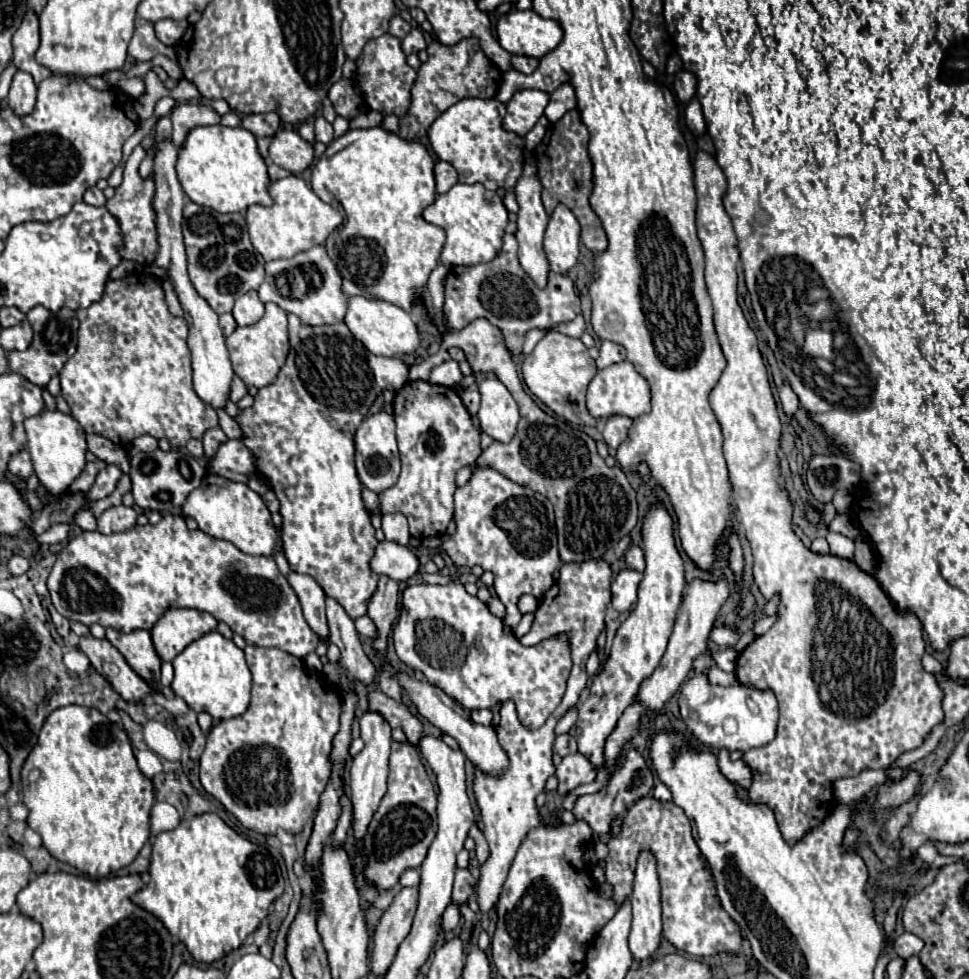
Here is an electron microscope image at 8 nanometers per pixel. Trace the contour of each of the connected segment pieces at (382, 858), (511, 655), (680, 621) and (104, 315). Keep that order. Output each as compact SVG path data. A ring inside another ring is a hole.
M407 742L391 744L389 758L389 788L385 798L379 804L379 810L373 814L369 832L365 836L367 868L365 876L379 890L389 890L399 882L399 876L407 868L419 868L425 860L425 854L437 832L437 794L433 784L421 764L417 750Z
M449 582L443 586L421 583L407 587L403 592L401 616L393 630L393 644L401 662L413 670L421 670L431 684L439 686L463 708L495 708L505 700L513 700L521 722L545 722L559 706L565 694L567 676L571 672L571 656L565 636L543 640L529 648L521 646L511 632L509 636L505 634L501 618L493 616L485 602L471 596L461 582Z
M721 578L719 582L703 582L703 580L693 580L691 584L687 584L685 588L685 598L681 602L681 610L679 610L679 616L677 616L677 622L675 622L675 628L673 628L673 634L669 638L669 646L665 650L665 656L661 658L661 664L655 668L655 672L643 682L641 690L639 690L639 696L637 696L637 702L631 704L625 714L621 716L615 732L607 738L607 744L605 744L605 762L607 762L607 768L613 768L613 764L619 760L621 756L621 750L625 746L627 740L631 740L635 736L635 732L639 730L639 722L643 718L643 714L647 710L659 710L677 690L679 686L683 684L683 680L687 678L689 670L691 670L691 664L693 660L705 650L707 646L707 638L709 638L709 632L713 628L713 622L719 614L719 608L721 604L727 600L729 596L729 586L727 586L727 580Z
M129 274L129 276L119 278L119 280L109 280L105 284L101 300L95 302L89 308L77 310L77 318L81 322L77 352L69 358L69 362L63 366L59 376L61 376L61 394L67 400L67 404L71 408L71 414L77 418L77 422L83 426L83 430L87 434L101 434L101 436L109 438L115 446L121 446L121 448L129 446L135 438L139 438L143 434L149 434L149 436L153 436L157 440L159 438L169 438L169 440L177 438L177 442L171 442L171 446L181 448L181 446L187 444L189 438L199 438L201 440L205 430L217 426L217 414L215 414L213 406L209 406L207 402L201 402L201 398L197 398L197 394L193 390L193 368L191 368L189 346L187 346L187 322L185 322L185 318L175 318L175 316L169 314L169 308L167 308L167 302L165 302L165 292L163 292L159 280L153 274L145 274L145 278L137 276L137 274Z

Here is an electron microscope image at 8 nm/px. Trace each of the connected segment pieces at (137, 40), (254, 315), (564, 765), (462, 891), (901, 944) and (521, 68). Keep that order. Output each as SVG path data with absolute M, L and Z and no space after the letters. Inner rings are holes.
M141 24L137 26L133 38L131 38L131 44L129 44L129 54L139 60L139 62L149 62L153 60L157 54L163 54L171 60L175 60L175 50L173 48L167 48L165 44L161 44L155 36L155 30L153 30L153 24Z
M251 290L247 294L243 294L241 298L235 300L235 306L233 306L233 318L239 326L251 326L255 324L261 316L263 316L263 302L259 300L257 292Z
M581 754L565 756L555 770L555 776L559 780L557 794L563 798L565 794L569 794L569 790L573 790L581 784L591 784L595 780L595 772L597 772L595 766Z
M457 870L453 884L453 900L457 904L459 902L465 902L475 892L473 890L473 884L475 884L475 878L471 876L469 870Z
M903 932L901 936L895 938L893 942L893 948L897 952L897 956L901 956L903 960L911 958L913 954L919 954L921 948L923 948L923 940L911 932Z
M513 56L511 58L511 66L517 72L523 72L523 74L531 74L537 68L537 64L539 64L539 60L537 58L529 58L529 56Z

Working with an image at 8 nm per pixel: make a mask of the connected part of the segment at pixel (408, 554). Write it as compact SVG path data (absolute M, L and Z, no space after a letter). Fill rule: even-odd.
M379 542L371 568L377 574L385 574L397 582L405 582L419 570L419 558L409 546L397 542Z

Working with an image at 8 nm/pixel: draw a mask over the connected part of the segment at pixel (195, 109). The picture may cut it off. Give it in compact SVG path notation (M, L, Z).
M179 104L173 108L171 112L171 120L173 120L173 136L171 140L181 146L187 132L195 126L209 126L209 124L219 124L219 114L215 110L211 110L209 106L201 106L201 104Z

